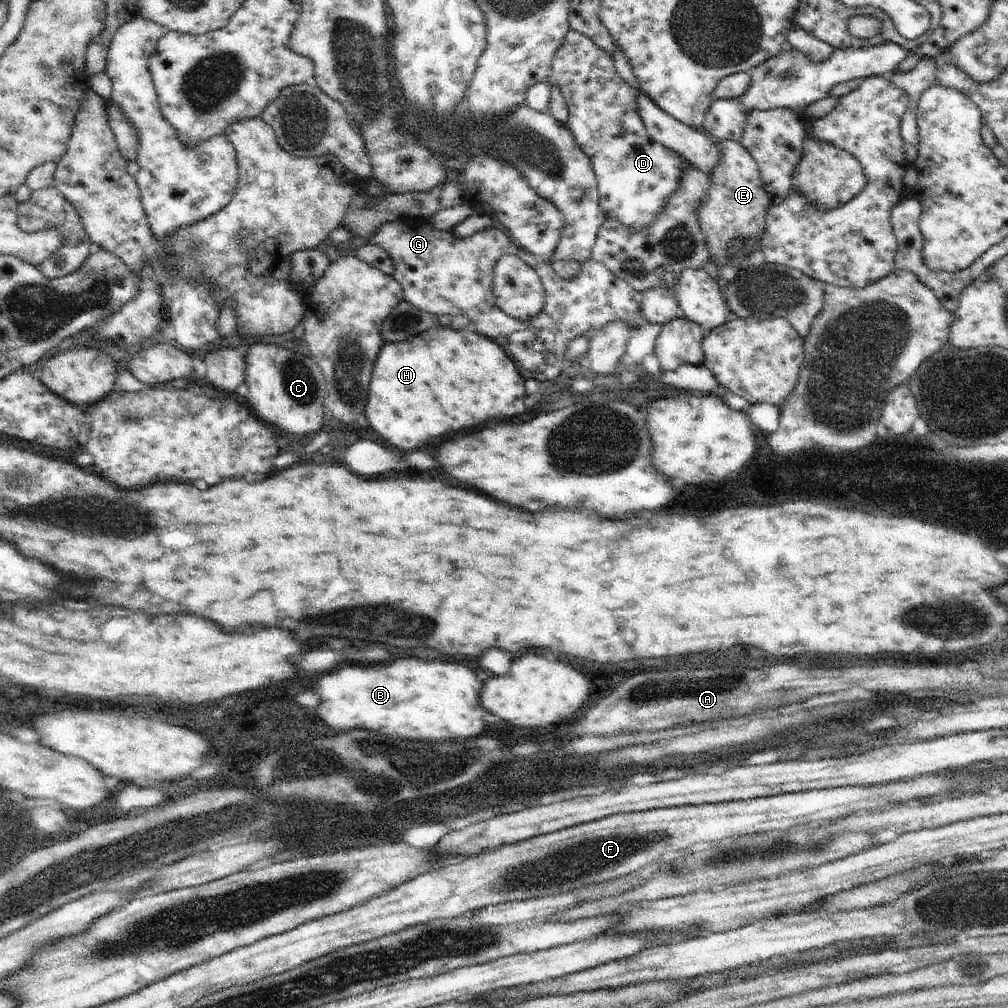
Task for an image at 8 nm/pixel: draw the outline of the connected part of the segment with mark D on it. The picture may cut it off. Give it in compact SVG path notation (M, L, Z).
M572 28L552 59L550 74L548 74L546 82L558 86L566 100L568 120L565 124L574 134L576 144L582 148L582 152L592 162L596 182L598 182L596 186L598 186L600 210L606 214L607 219L618 220L632 232L652 226L654 220L657 220L658 216L662 214L670 196L680 188L684 161L678 152L674 152L670 148L666 148L664 144L650 138L638 112L636 98L640 94L640 90L632 88L628 82L624 82L620 78L615 67L615 60L610 58L608 52L602 52L591 38Z

